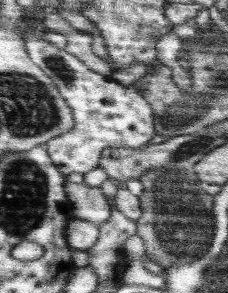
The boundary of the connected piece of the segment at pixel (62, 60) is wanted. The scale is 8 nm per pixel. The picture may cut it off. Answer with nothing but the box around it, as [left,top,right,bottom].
[23,29,156,174]

